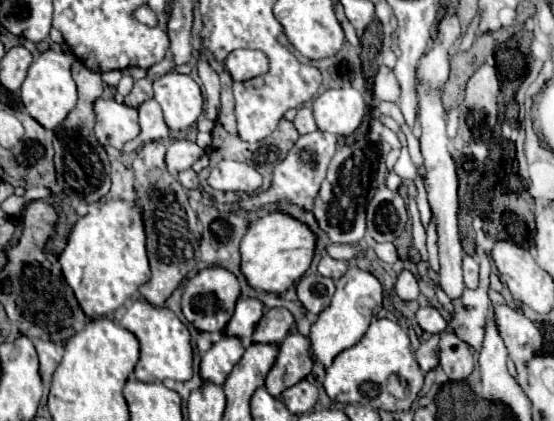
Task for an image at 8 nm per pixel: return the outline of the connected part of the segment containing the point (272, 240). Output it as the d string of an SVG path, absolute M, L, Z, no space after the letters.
M280 210L270 212L252 222L248 226L246 236L240 242L242 274L248 278L250 286L264 292L282 294L292 284L296 284L310 268L310 262L314 258L314 248L316 248L316 234L310 230L306 222Z

